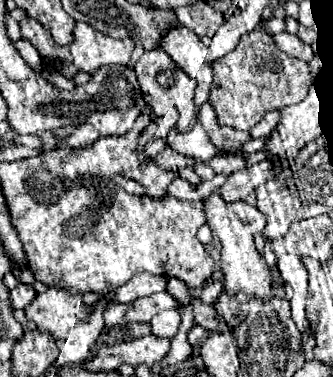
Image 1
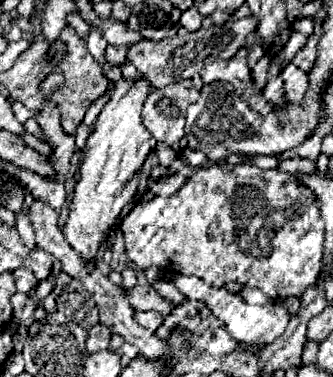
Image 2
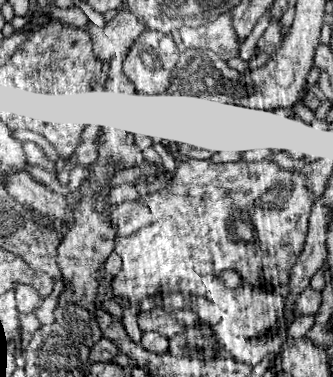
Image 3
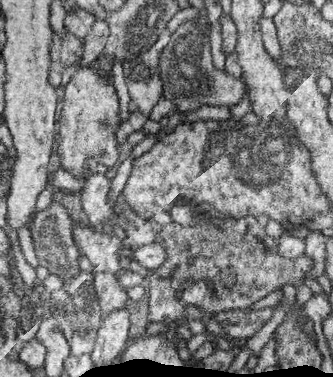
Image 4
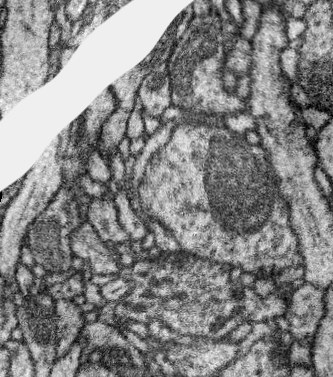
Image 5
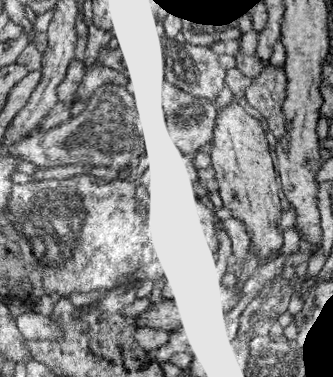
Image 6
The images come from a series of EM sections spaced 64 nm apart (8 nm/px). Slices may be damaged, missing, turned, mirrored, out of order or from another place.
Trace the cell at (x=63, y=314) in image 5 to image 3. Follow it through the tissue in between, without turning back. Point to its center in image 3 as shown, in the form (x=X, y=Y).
(x=105, y=350)

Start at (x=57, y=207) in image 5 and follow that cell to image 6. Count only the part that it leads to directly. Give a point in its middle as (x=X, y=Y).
(x=263, y=311)

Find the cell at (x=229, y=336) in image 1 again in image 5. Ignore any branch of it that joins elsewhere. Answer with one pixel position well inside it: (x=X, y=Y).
(x=63, y=376)

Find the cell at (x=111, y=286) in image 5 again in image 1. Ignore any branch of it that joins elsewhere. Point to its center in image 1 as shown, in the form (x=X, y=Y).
(x=165, y=324)

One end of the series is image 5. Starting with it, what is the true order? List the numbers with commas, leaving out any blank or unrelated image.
5, 4, 6, 2, 3, 1

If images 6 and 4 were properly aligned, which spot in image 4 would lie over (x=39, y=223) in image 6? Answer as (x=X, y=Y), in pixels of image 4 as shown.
(x=270, y=143)

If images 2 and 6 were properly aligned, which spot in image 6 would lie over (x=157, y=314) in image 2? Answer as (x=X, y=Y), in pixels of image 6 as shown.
(x=136, y=334)

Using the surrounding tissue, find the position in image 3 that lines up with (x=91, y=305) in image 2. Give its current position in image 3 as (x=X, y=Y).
(x=90, y=323)

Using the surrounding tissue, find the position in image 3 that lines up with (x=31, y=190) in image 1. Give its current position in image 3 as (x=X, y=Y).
(x=288, y=197)

